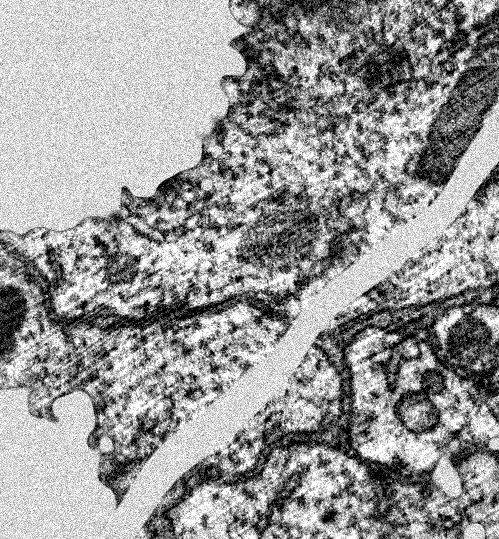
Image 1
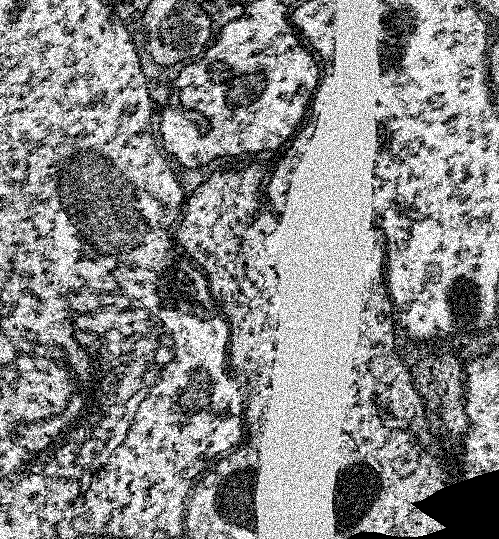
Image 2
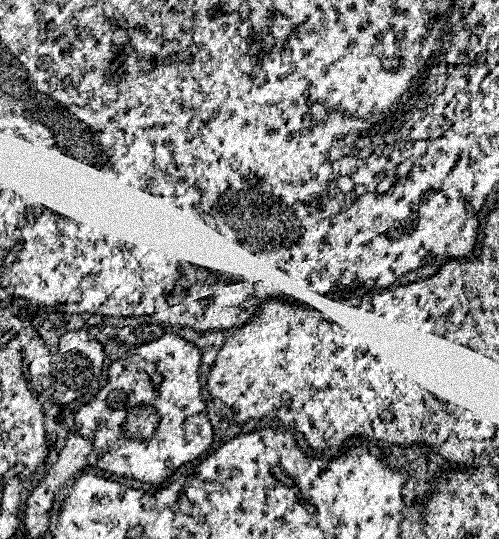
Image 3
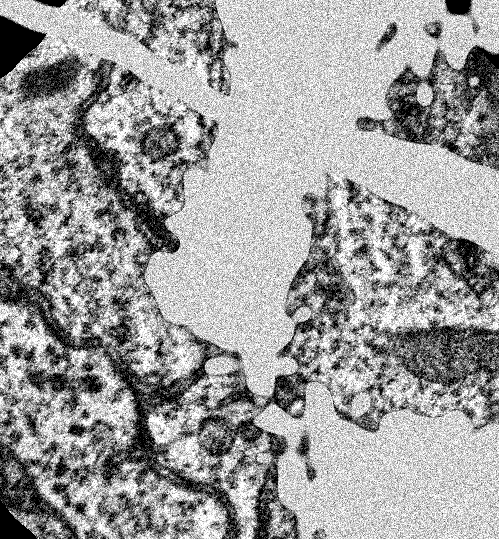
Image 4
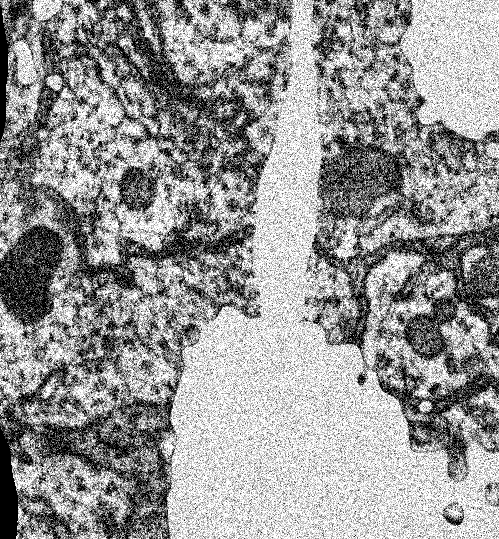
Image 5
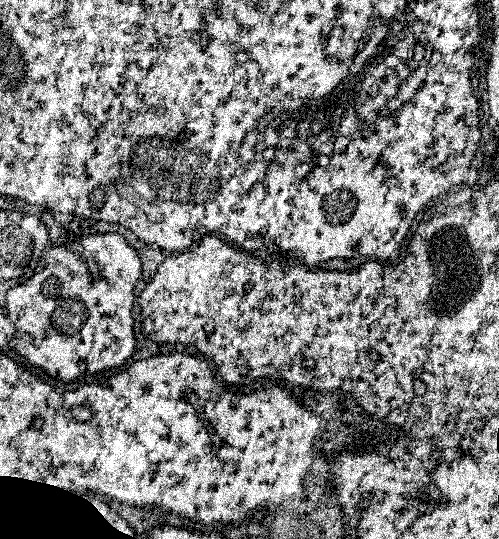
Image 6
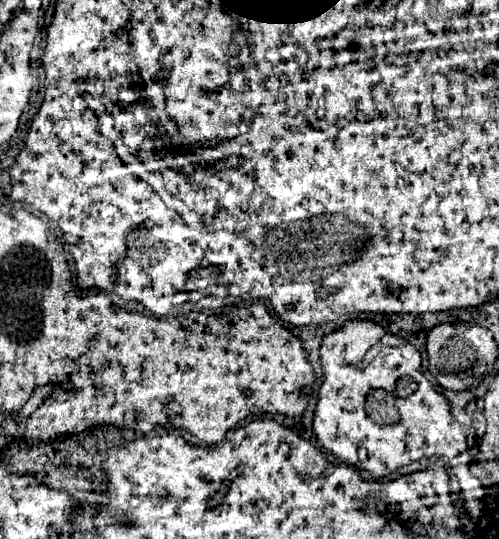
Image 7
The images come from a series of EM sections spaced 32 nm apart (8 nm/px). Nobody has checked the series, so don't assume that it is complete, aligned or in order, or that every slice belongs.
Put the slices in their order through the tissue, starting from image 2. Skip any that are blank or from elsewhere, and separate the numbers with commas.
2, 7, 5, 6, 3, 1, 4

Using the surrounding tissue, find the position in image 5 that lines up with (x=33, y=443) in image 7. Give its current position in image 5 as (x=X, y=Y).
(x=62, y=424)

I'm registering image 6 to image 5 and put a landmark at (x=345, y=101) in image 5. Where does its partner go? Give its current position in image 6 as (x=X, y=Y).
(x=183, y=92)

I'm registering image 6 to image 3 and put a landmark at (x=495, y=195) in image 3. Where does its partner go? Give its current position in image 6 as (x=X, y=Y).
(x=432, y=208)

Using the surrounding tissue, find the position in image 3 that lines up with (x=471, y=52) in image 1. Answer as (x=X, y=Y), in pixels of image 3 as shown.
(x=37, y=75)

